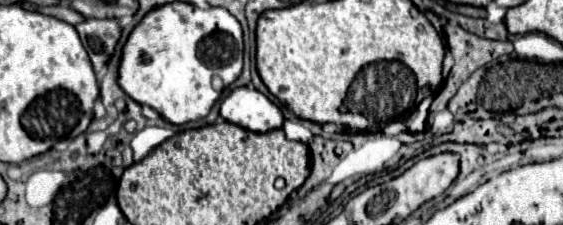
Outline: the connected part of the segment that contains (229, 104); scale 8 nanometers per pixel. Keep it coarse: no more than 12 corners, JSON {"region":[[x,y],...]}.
{"region":[[253,86],[235,88],[221,116],[251,132],[283,126],[277,104]]}

